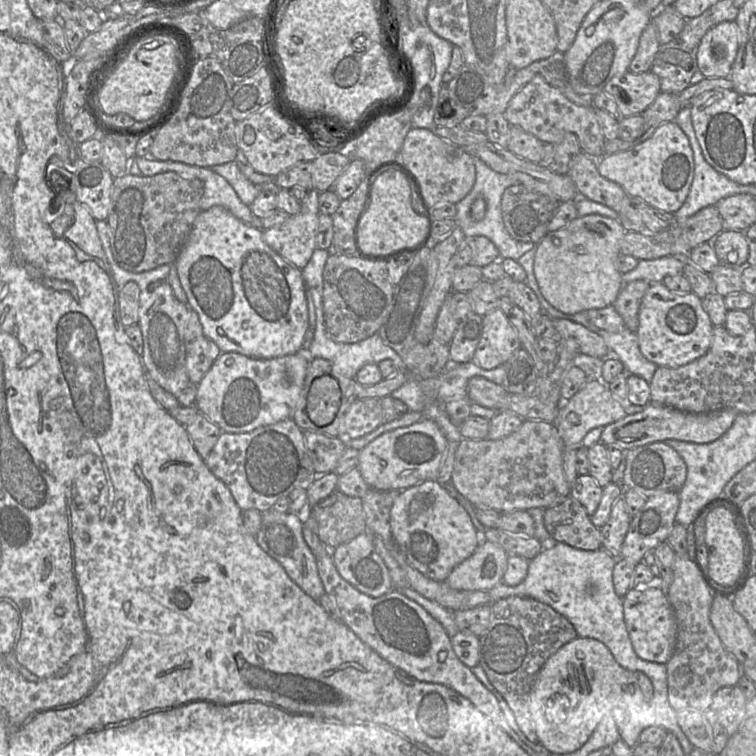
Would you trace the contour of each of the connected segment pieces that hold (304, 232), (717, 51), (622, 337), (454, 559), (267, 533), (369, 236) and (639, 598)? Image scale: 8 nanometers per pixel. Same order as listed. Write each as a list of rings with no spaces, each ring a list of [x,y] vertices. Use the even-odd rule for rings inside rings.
[[[308,190],[297,214],[284,222],[263,230],[265,242],[281,257],[302,269],[309,262],[316,247],[320,191]]]
[[[725,21],[712,27],[697,50],[698,73],[704,78],[727,78],[738,50],[738,26]]]
[[[535,249],[526,252],[517,261],[524,268],[527,275],[525,283],[536,294],[540,302],[540,305],[543,309],[543,312],[545,312],[552,319],[566,319],[582,324],[589,330],[600,335],[604,339],[608,347],[608,355],[605,357],[601,357],[603,361],[607,359],[618,359],[623,363],[625,372],[634,374],[642,379],[645,379],[649,383],[653,378],[653,375],[658,366],[655,363],[649,361],[641,353],[636,334],[629,330],[629,328],[623,321],[622,317],[613,307],[613,305],[609,305],[599,309],[589,309],[576,314],[565,314],[557,310],[542,296],[540,292],[538,283],[536,281],[536,277],[534,275],[534,269],[533,269],[534,257],[535,257]]]
[[[424,481],[400,491],[390,511],[394,541],[407,562],[424,576],[445,581],[452,570],[469,558],[484,540],[468,512],[438,481]]]
[[[274,510],[262,512],[262,520],[258,533],[255,535],[257,544],[270,557],[285,569],[287,575],[311,598],[318,601],[325,594],[320,579],[314,553],[303,537],[304,522],[296,513],[278,513]]]
[[[390,170],[375,178],[369,190],[369,199],[357,226],[358,247],[367,253],[379,256],[397,254],[412,246],[426,247],[431,238],[434,219],[413,208],[413,203],[420,209],[413,180],[405,173]]]
[[[660,587],[632,588],[622,600],[624,621],[636,654],[643,660],[666,664],[677,640],[677,621],[666,592]]]

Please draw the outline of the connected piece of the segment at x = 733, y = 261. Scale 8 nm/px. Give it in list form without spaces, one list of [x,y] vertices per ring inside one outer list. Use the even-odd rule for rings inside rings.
[[[722,230],[711,244],[721,264],[734,269],[747,265],[749,248],[743,233]]]

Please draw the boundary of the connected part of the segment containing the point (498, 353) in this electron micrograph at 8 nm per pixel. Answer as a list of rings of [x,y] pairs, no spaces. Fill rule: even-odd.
[[[498,308],[483,316],[483,333],[471,362],[491,370],[502,366],[518,347],[515,327]]]

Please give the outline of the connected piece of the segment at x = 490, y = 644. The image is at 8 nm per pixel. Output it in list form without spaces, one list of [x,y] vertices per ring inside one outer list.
[[[525,596],[492,602],[488,627],[479,636],[479,666],[512,710],[520,731],[539,744],[529,710],[530,692],[546,660],[563,645],[577,638],[574,626],[549,605]]]

